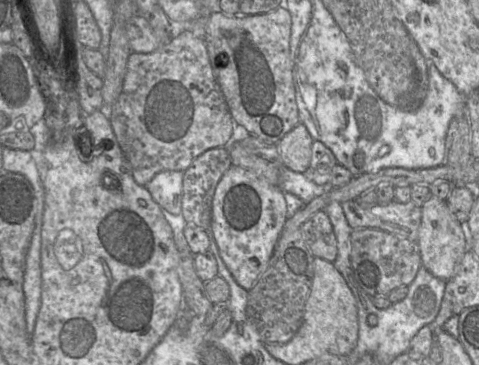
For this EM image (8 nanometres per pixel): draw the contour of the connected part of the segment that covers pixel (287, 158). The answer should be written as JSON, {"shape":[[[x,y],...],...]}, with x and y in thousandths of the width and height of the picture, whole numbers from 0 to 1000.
{"shape":[[[622,337],[580,392],[582,447],[608,468],[635,474],[647,455],[653,378],[630,337]]]}

